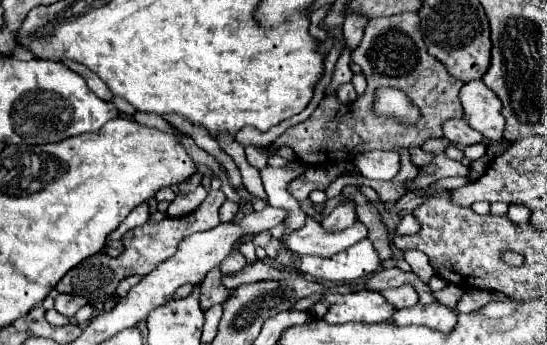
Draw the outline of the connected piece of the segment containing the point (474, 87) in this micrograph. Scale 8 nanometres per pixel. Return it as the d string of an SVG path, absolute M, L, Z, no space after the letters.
M483 80L465 82L459 92L465 120L471 128L483 134L485 140L489 140L489 154L501 156L511 144L503 142L503 124L505 118L501 116L501 100L495 96L491 88L483 84Z

